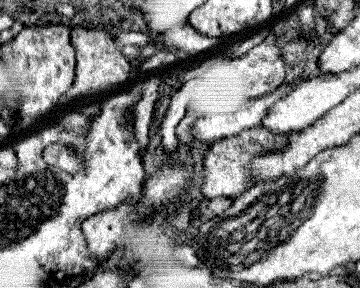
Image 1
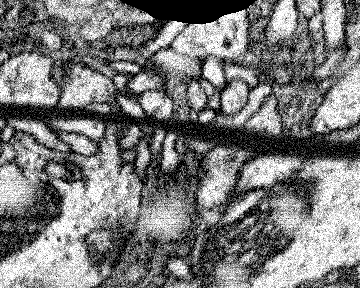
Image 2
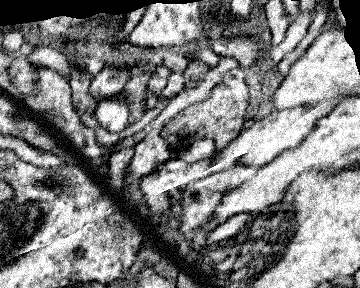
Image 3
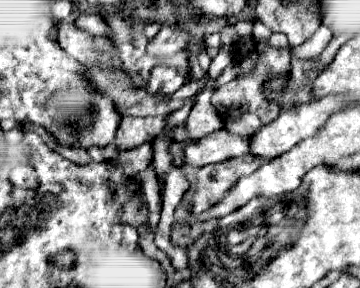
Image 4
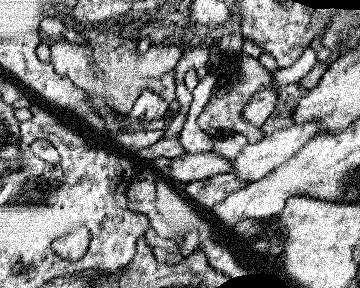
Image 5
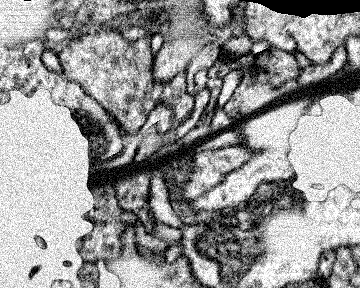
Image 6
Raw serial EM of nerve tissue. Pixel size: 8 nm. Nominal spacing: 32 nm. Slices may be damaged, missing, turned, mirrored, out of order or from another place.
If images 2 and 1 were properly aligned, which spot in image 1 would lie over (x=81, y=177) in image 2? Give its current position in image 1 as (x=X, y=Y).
(x=81, y=167)

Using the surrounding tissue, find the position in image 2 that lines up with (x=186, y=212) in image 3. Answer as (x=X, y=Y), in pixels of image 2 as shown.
(x=198, y=189)

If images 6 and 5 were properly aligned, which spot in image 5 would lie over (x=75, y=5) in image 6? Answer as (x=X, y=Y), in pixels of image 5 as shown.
(x=70, y=1)

